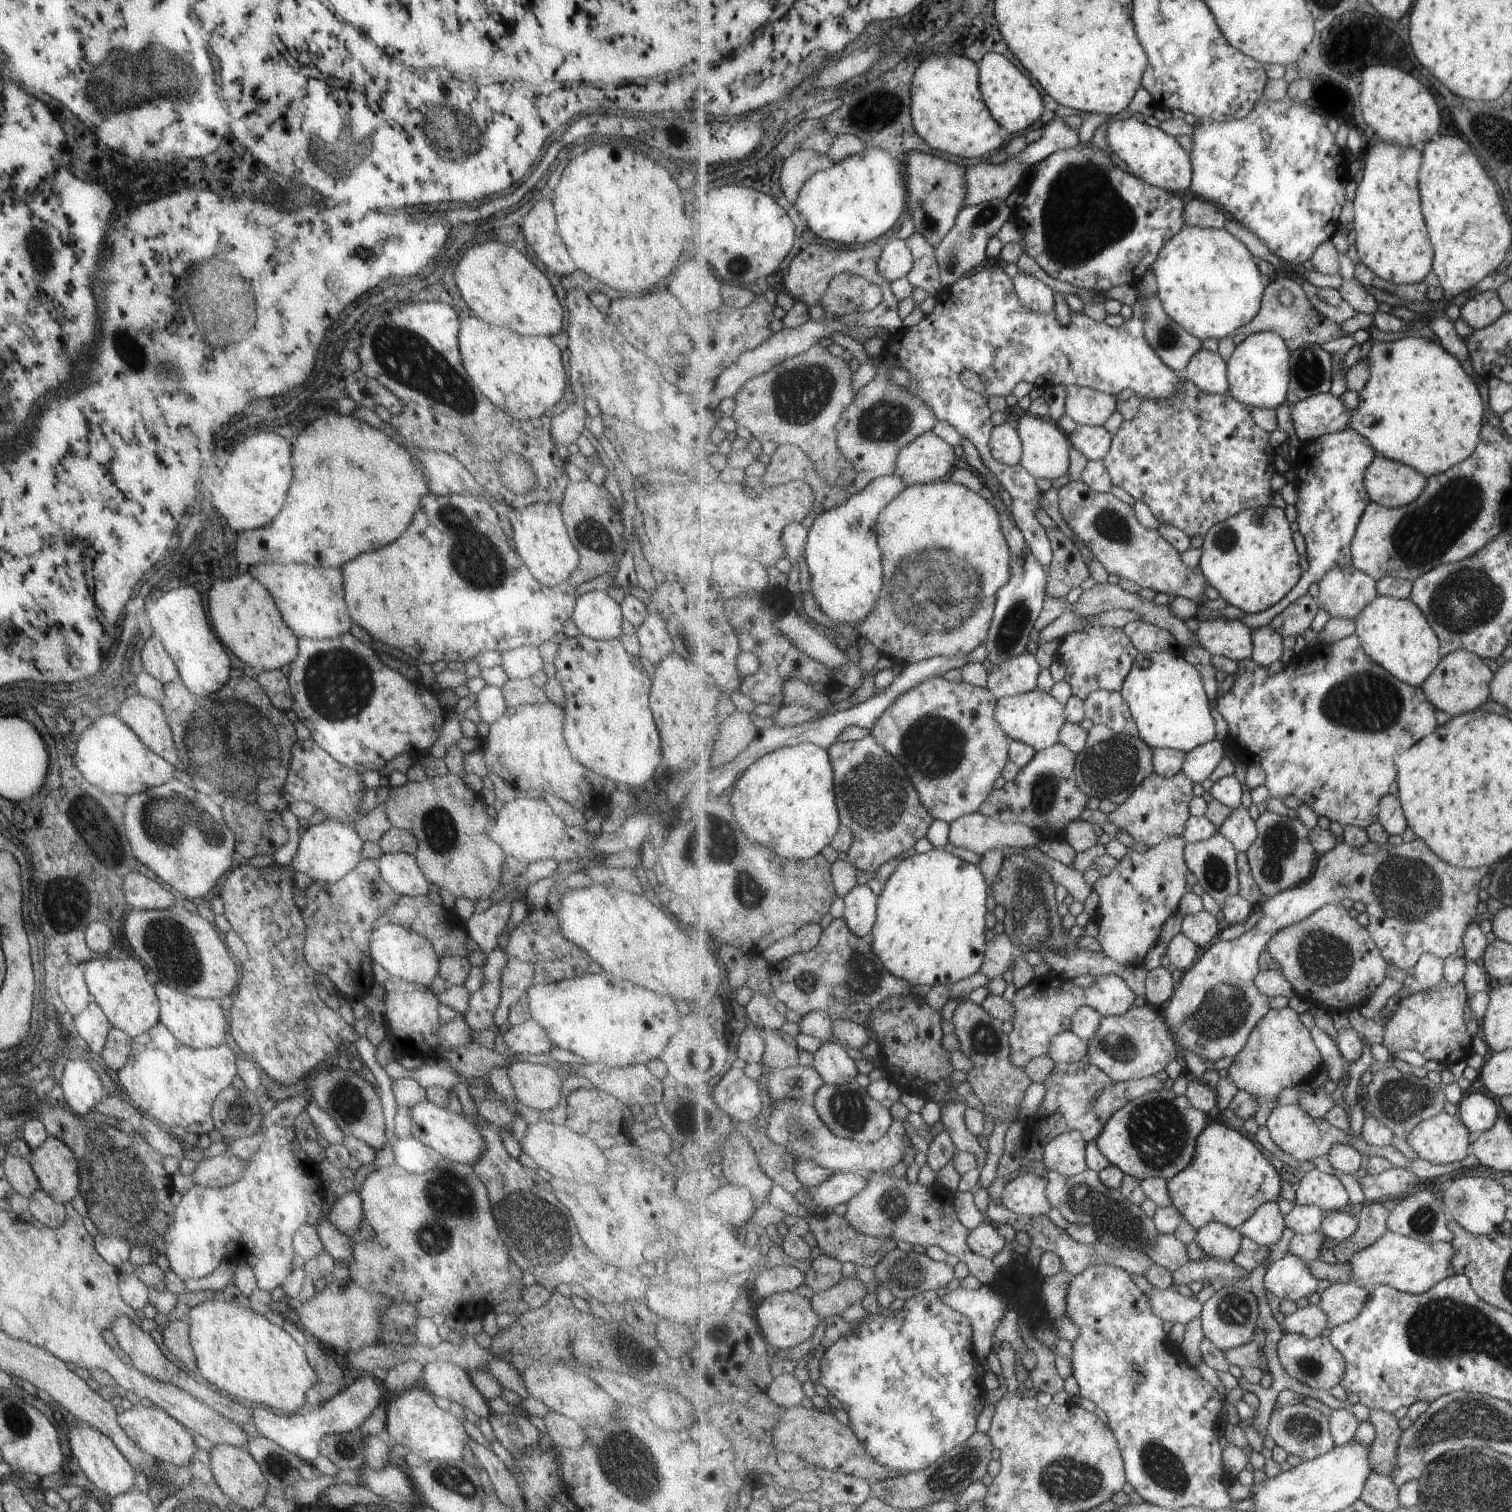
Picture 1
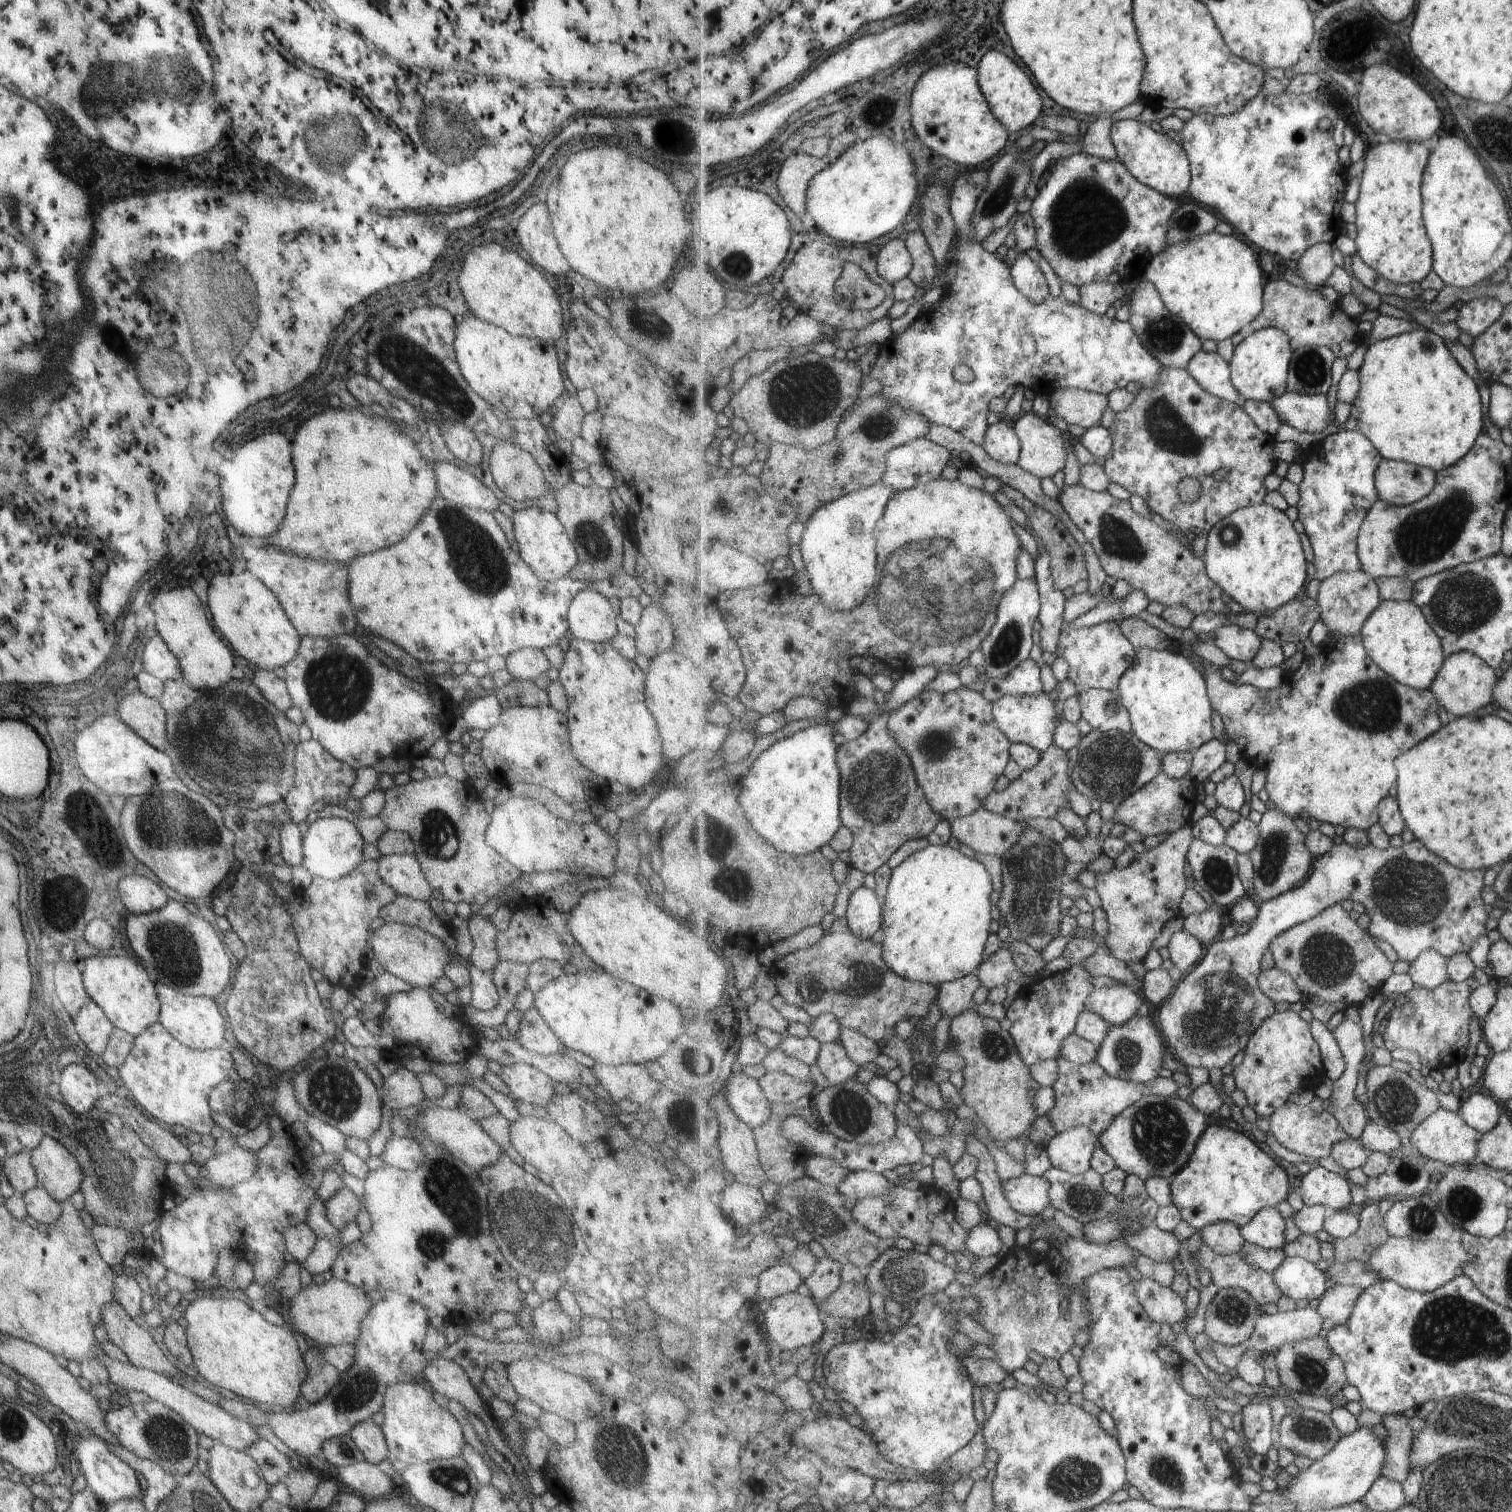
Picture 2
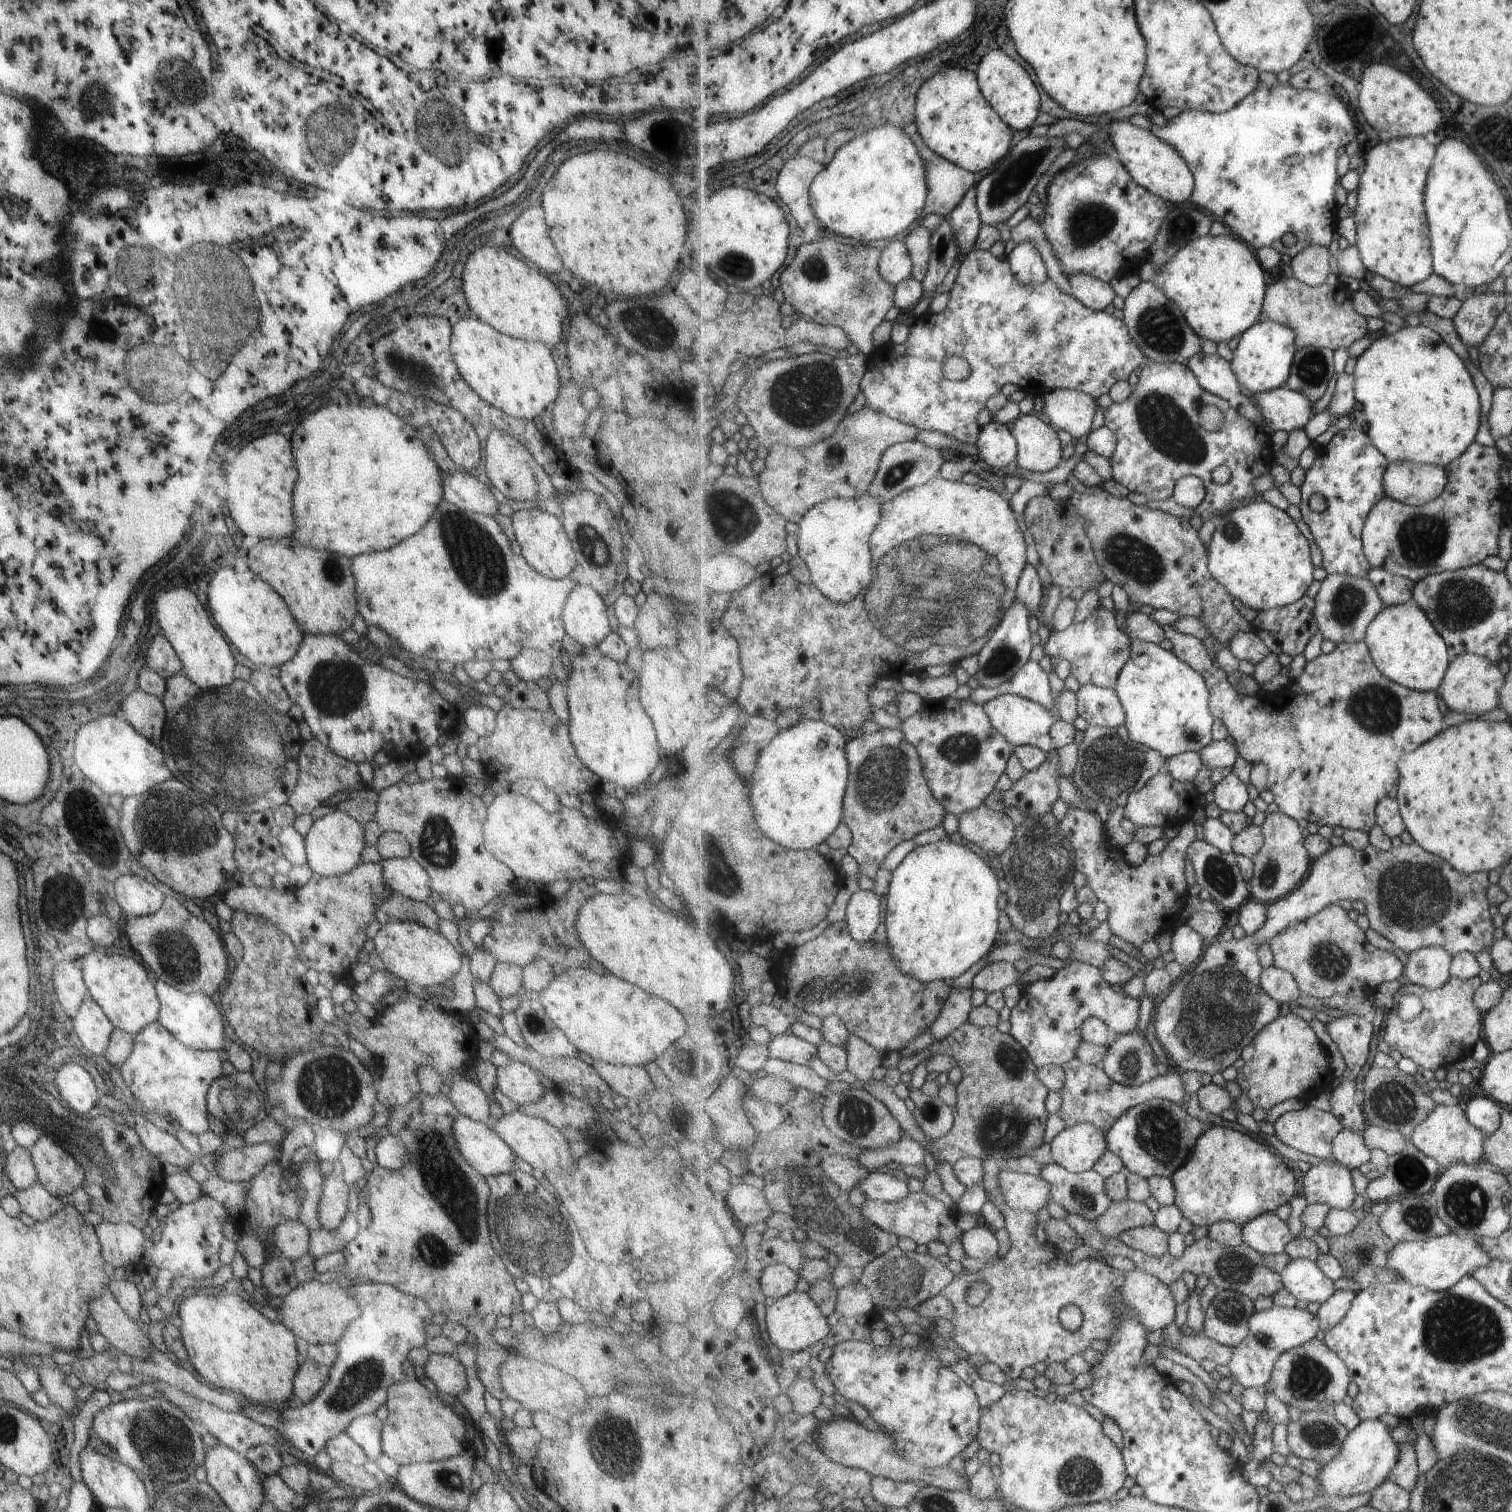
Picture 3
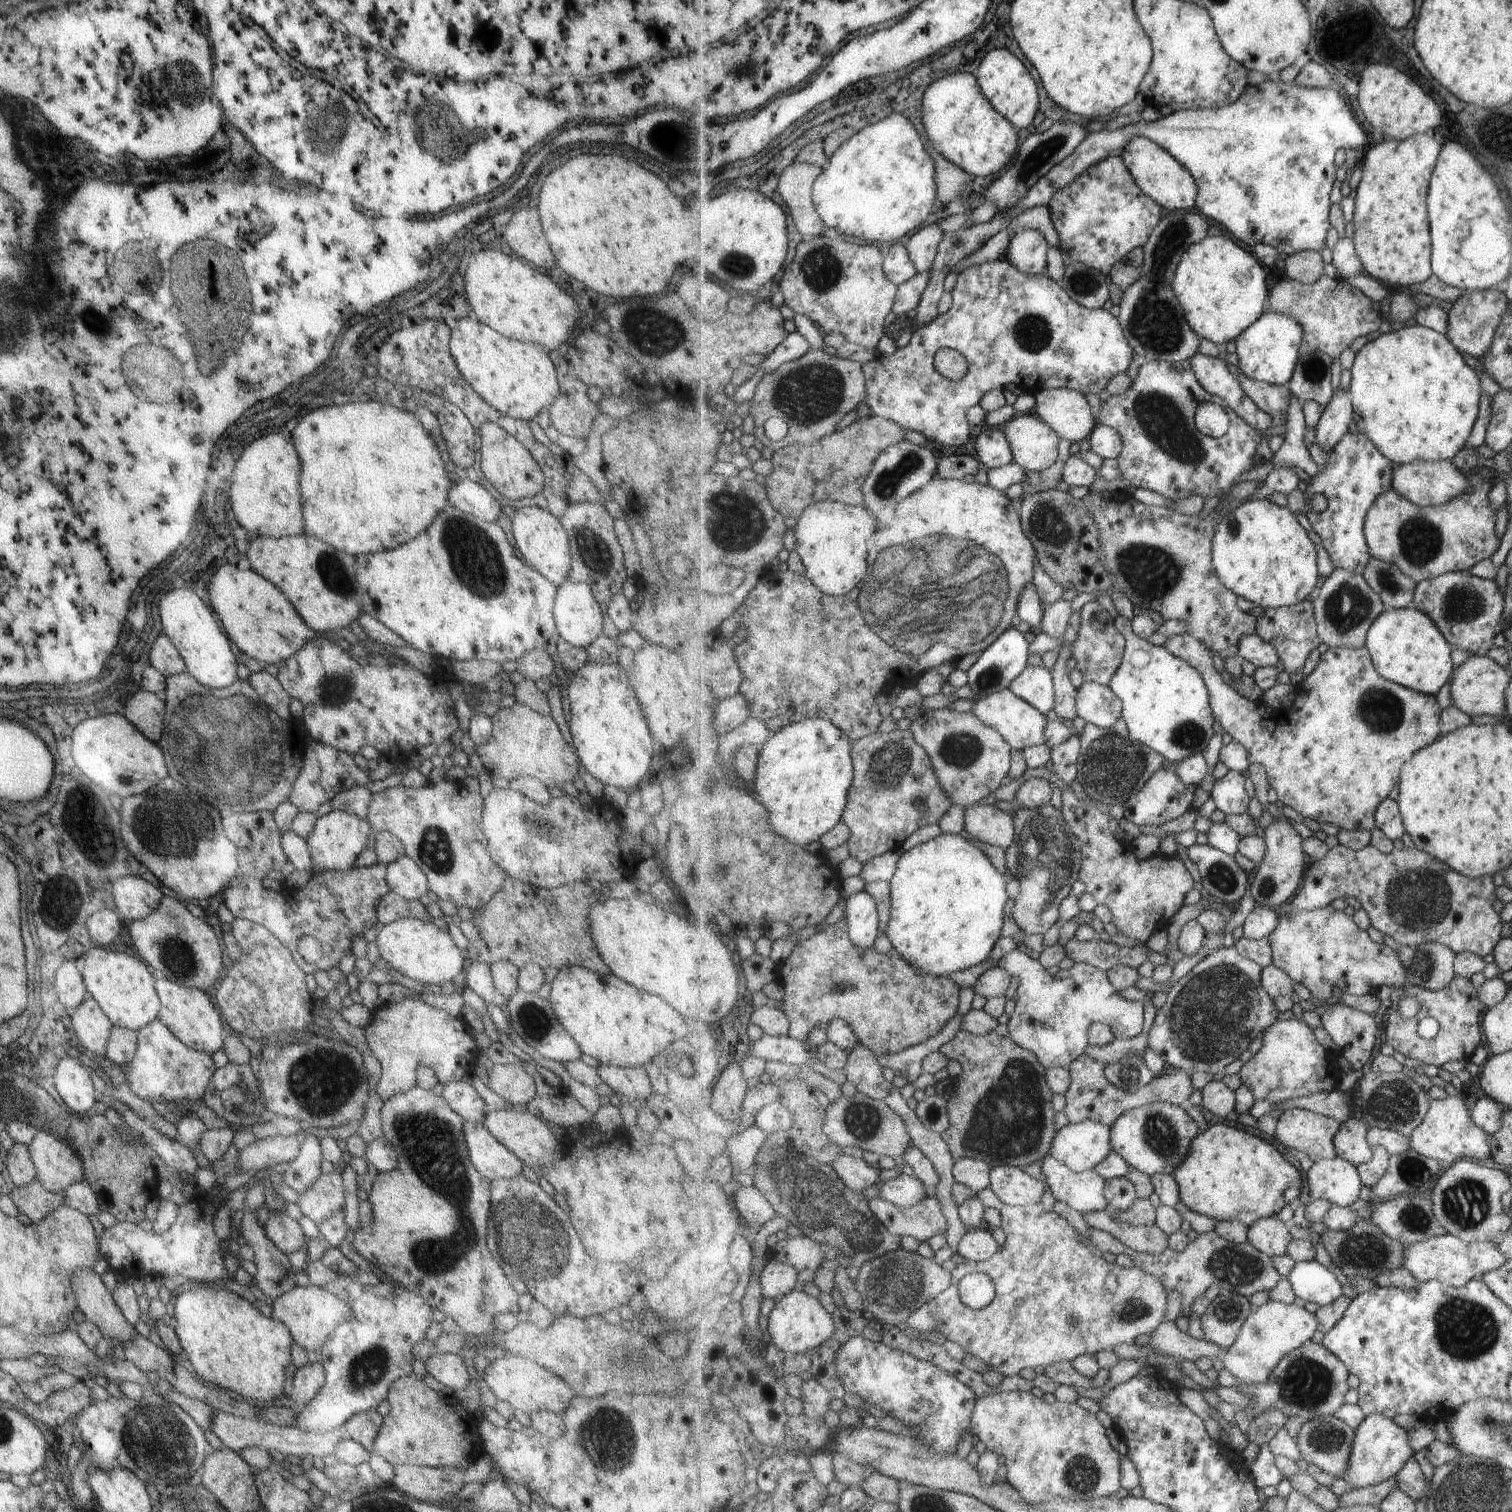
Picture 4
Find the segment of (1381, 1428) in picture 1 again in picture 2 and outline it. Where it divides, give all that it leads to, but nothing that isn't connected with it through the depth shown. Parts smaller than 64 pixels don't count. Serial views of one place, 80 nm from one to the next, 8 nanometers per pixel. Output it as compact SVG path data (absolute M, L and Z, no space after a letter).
M1384 1415L1382 1417L1381 1424L1388 1431L1388 1437L1384 1442L1388 1454L1382 1468L1382 1475L1403 1484L1411 1472L1414 1432L1405 1416Z

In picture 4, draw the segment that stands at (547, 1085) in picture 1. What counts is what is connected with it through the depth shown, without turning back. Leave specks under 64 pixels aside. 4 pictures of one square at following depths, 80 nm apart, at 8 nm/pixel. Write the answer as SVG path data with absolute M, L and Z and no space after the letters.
M519 1063L493 1065L487 1073L487 1086L491 1092L501 1096L509 1107L514 1104L526 1105L536 1096L533 1079Z

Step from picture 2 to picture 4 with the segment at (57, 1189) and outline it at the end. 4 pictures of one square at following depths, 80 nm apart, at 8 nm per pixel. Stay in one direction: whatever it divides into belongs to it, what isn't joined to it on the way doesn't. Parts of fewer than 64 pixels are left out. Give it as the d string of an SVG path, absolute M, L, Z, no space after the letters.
M38 1130L26 1147L36 1179L45 1190L56 1193L84 1180L79 1157L49 1131Z

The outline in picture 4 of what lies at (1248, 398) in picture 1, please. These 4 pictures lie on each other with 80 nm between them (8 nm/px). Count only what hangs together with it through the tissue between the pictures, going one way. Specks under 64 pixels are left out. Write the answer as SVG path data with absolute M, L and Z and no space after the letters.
M1267 310L1236 340L1238 368L1253 380L1272 385L1291 384L1300 361L1300 346L1304 340L1301 322L1286 313L1272 313Z

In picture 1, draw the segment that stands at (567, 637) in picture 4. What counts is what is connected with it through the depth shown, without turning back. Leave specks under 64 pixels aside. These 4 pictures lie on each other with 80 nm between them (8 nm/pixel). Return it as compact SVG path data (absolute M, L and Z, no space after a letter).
M592 590L575 598L570 617L577 634L587 638L615 639L620 635L620 604L609 598L606 591Z

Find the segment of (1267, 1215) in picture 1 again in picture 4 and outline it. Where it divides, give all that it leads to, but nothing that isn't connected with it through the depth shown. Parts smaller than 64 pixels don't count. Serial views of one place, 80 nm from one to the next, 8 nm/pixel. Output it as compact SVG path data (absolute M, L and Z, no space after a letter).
M1277 1215L1262 1218L1248 1230L1248 1242L1272 1257L1287 1255L1293 1240L1289 1223L1282 1222Z

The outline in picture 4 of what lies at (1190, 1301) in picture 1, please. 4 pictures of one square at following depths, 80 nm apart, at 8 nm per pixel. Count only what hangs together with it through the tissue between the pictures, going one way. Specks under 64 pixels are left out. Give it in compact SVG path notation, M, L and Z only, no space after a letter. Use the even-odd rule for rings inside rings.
M990 1186L979 1192L978 1196L984 1202L985 1206L993 1207L1001 1214L1001 1227L1006 1234L1006 1241L1003 1248L999 1249L999 1252L996 1252L989 1260L967 1260L966 1263L959 1264L957 1268L952 1271L952 1284L949 1285L949 1288L944 1293L941 1293L933 1302L927 1303L925 1306L913 1310L913 1312L909 1312L909 1316L905 1318L905 1325L912 1327L914 1330L919 1330L919 1334L923 1334L923 1336L936 1336L955 1341L965 1352L969 1352L981 1358L986 1364L996 1367L1004 1376L1015 1376L1015 1374L1019 1374L1023 1368L1033 1369L1037 1368L1037 1366L1046 1368L1056 1362L1073 1362L1073 1360L1081 1355L1093 1355L1099 1352L1099 1350L1109 1351L1113 1346L1117 1346L1117 1344L1133 1344L1141 1334L1147 1335L1154 1333L1161 1324L1168 1320L1168 1296L1171 1292L1167 1290L1160 1278L1147 1274L1137 1266L1126 1269L1115 1263L1109 1263L1103 1258L1096 1258L1089 1252L1088 1246L1083 1246L1083 1244L1079 1244L1079 1242L1075 1240L1075 1233L1077 1233L1075 1228L1073 1228L1065 1218L1061 1218L1059 1214L1053 1211L1047 1212L1047 1210L1043 1210L1043 1204L1041 1203L1033 1206L1014 1207L1003 1202L1001 1198L993 1192ZM971 1272L987 1273L996 1284L996 1297L993 1299L993 1302L985 1308L972 1309L965 1306L965 1303L961 1300L960 1282L965 1278L965 1275ZM1071 1318L1077 1319L1075 1326L1069 1322Z

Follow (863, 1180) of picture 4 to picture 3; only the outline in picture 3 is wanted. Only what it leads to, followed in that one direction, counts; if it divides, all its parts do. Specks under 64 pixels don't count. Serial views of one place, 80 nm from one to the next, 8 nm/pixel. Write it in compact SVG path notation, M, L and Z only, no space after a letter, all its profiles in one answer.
M843 1155L828 1156L816 1168L820 1168L823 1176L833 1181L835 1185L839 1185L846 1192L857 1187L873 1171L863 1166L859 1161Z

